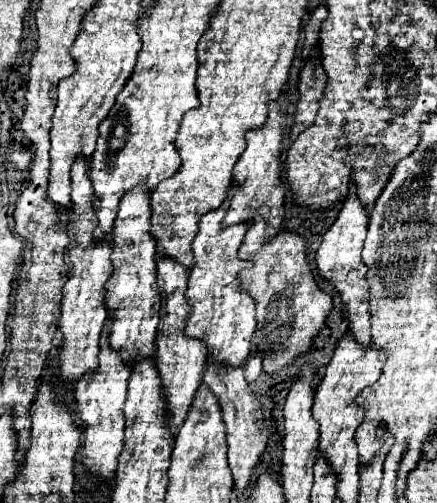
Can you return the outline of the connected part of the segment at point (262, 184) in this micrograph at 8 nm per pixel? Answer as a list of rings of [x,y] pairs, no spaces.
[[[279,101],[269,105],[267,123],[261,129],[247,133],[247,149],[237,161],[233,169],[233,185],[237,187],[231,205],[223,217],[223,227],[237,225],[237,223],[253,223],[255,217],[261,217],[269,227],[265,231],[265,239],[269,241],[281,231],[283,221],[283,195],[285,187],[281,181],[281,147],[283,147],[283,133],[285,133],[285,115],[279,111]]]

